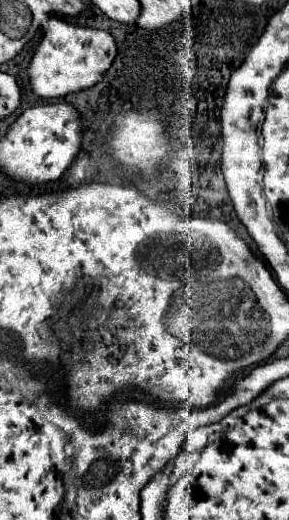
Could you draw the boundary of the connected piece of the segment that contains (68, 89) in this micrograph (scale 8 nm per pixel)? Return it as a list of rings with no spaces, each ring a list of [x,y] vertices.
[[[51,18],[47,36],[39,44],[29,64],[31,88],[41,98],[63,98],[67,94],[91,88],[111,68],[115,56],[117,56],[117,42],[109,32],[73,26],[59,18]]]

